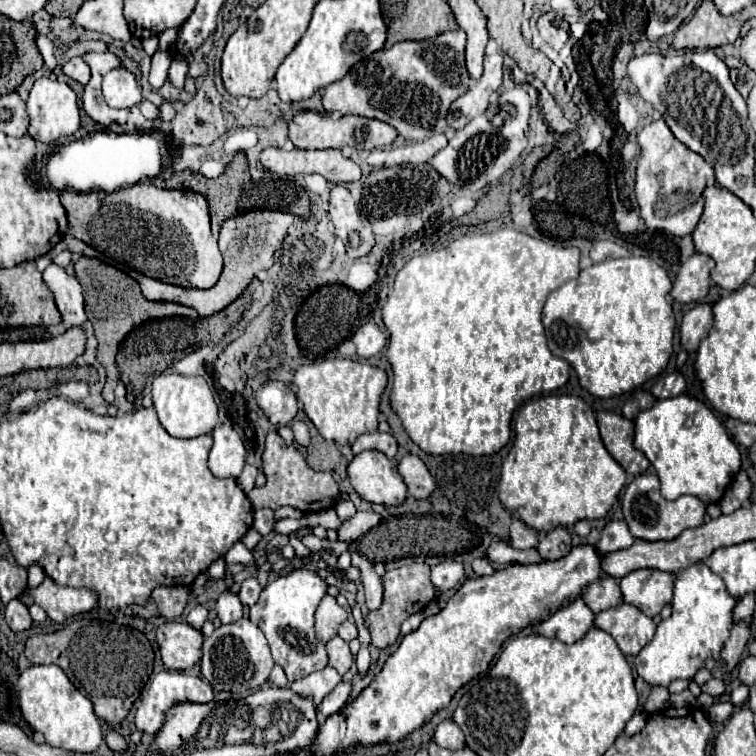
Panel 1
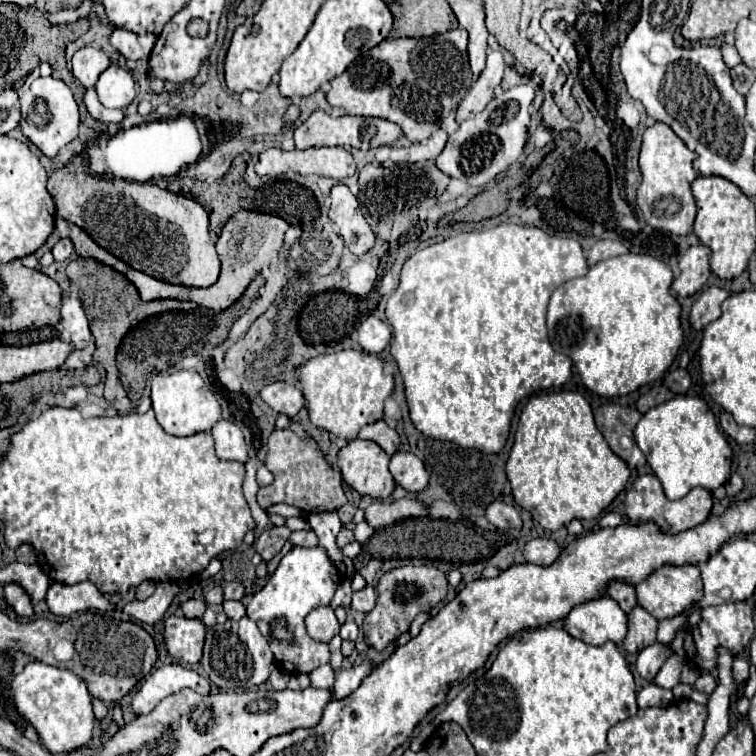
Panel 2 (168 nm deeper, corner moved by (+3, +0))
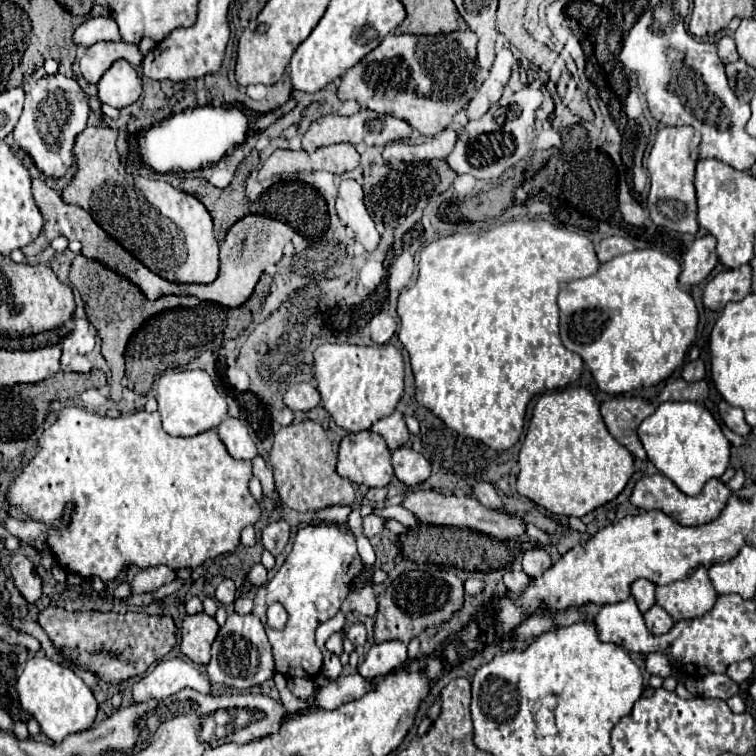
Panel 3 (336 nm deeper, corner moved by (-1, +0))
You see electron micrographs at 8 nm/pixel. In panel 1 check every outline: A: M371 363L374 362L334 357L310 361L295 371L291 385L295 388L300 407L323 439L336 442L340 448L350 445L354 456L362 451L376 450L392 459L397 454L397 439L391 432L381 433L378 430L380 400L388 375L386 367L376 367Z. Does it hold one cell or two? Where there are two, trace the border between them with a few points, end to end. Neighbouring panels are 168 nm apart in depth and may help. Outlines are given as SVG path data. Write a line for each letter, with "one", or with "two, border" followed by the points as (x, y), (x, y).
A: two, border (377, 430), (360, 434), (351, 446)

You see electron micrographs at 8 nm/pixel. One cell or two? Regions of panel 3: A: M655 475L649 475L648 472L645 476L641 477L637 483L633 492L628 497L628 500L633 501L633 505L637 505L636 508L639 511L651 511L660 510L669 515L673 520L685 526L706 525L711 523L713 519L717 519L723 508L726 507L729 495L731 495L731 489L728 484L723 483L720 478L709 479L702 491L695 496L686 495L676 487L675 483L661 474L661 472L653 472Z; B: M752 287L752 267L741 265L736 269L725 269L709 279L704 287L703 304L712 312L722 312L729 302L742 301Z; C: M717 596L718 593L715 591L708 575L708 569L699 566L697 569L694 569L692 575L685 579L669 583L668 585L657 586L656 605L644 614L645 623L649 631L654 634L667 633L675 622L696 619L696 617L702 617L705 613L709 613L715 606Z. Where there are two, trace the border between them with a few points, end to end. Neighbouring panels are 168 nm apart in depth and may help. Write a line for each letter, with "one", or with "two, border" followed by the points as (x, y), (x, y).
A: one
B: one
C: two, border (656, 605), (658, 604), (676, 621)

